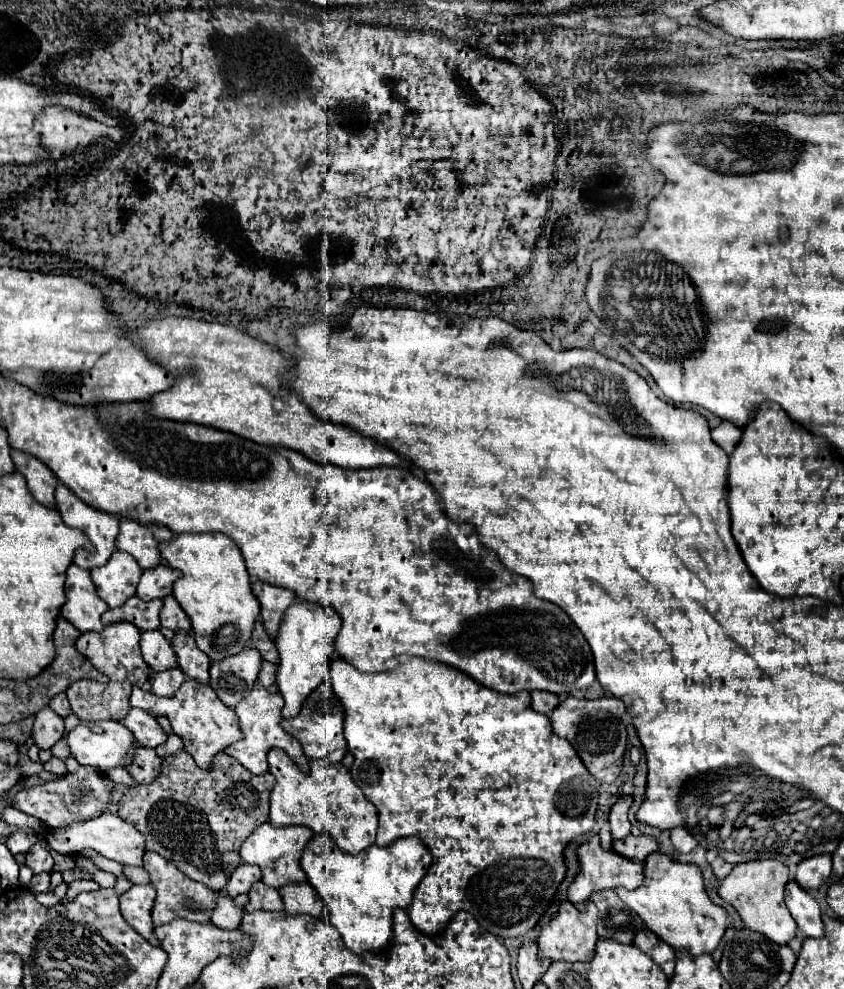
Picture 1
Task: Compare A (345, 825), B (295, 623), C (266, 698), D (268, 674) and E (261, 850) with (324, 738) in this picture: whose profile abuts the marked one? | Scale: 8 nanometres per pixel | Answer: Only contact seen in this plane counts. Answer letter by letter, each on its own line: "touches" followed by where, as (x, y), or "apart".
A: touches (325, 758)
B: touches (289, 718)
C: touches (294, 738)
D: apart
E: apart

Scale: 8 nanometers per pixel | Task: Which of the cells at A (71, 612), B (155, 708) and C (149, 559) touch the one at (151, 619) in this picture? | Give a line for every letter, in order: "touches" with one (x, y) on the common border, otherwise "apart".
A: touches (102, 615)
B: apart
C: apart

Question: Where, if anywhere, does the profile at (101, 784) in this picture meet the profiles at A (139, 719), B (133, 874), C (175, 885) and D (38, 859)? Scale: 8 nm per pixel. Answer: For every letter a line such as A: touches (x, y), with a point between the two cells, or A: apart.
A: apart
B: apart
C: apart
D: apart

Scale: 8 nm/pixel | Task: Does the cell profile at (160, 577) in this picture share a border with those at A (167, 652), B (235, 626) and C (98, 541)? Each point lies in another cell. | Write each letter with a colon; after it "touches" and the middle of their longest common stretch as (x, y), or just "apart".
A: apart
B: touches (175, 569)
C: apart

